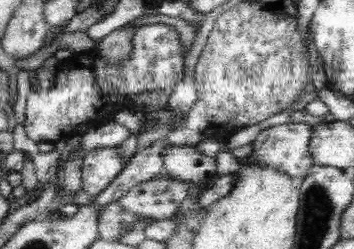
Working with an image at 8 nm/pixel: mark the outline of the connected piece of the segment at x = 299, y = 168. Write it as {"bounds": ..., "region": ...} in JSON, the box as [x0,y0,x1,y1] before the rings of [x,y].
{"bounds":[251,121,316,182],"region":[[[288,121],[282,125],[266,128],[258,132],[251,145],[253,157],[257,159],[257,163],[269,166],[276,171],[283,171],[299,182],[310,176],[316,167],[309,155],[309,139],[311,138],[313,127],[314,125],[308,125],[307,123],[290,123]]]}

